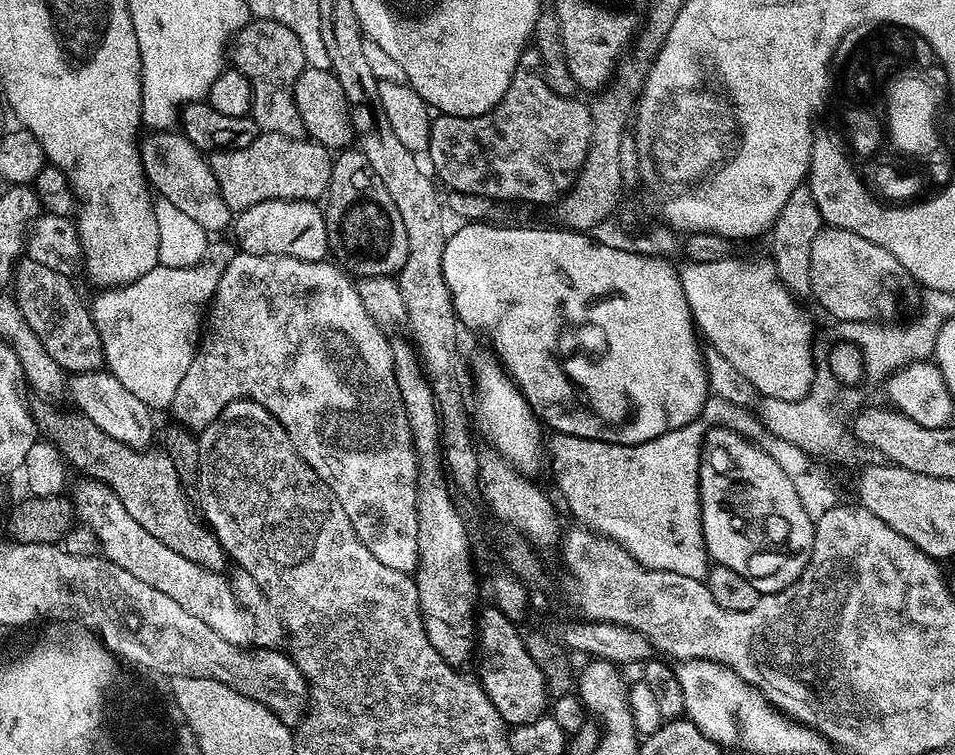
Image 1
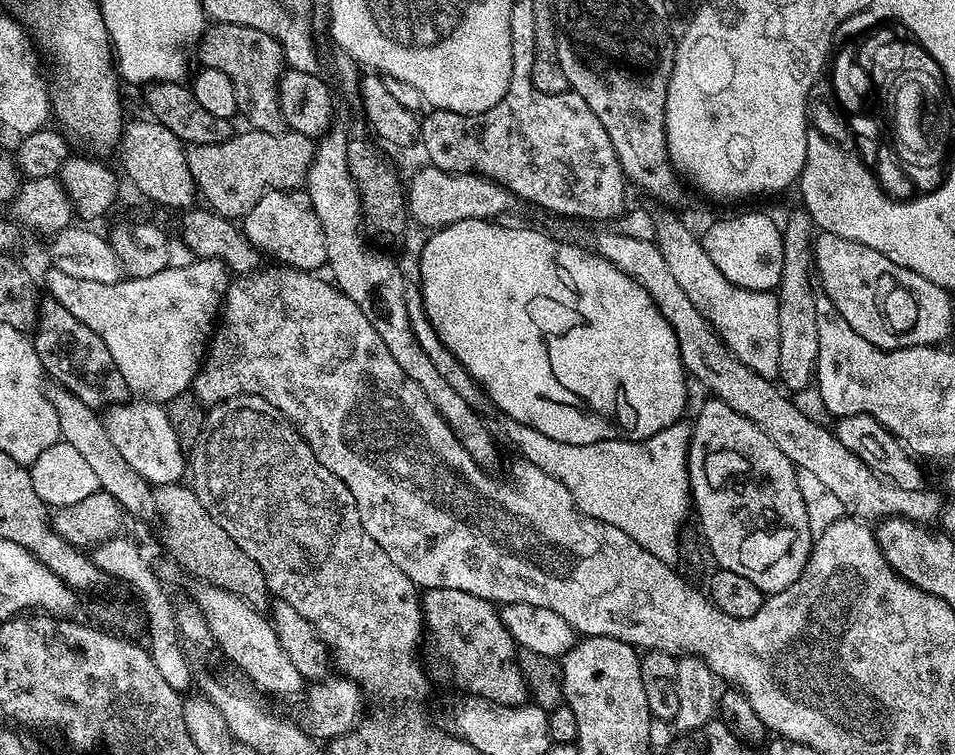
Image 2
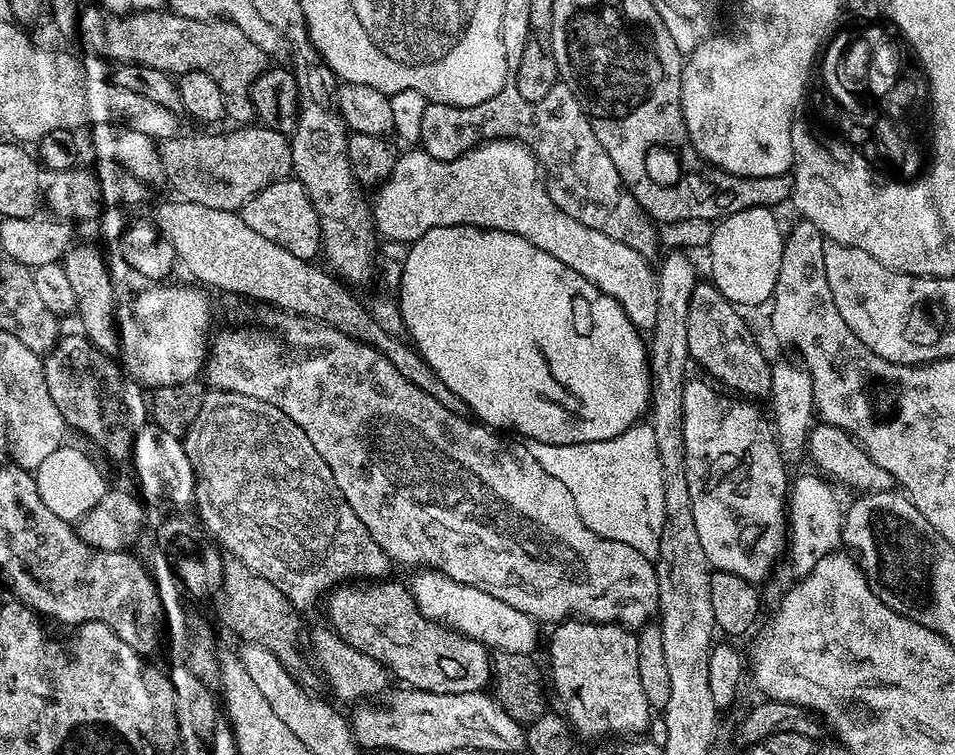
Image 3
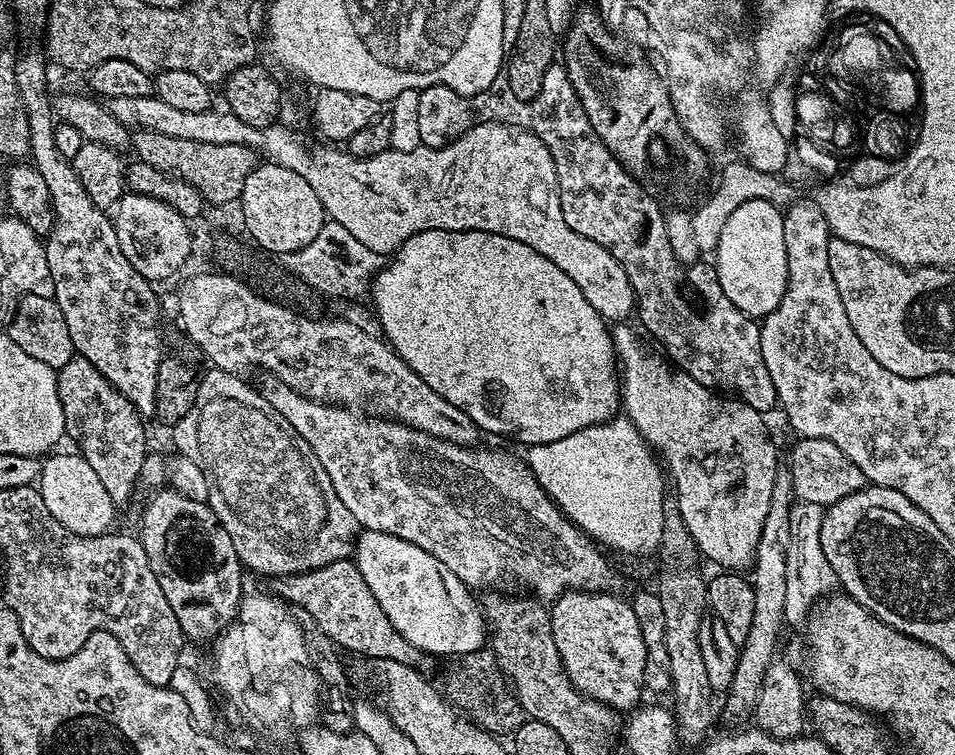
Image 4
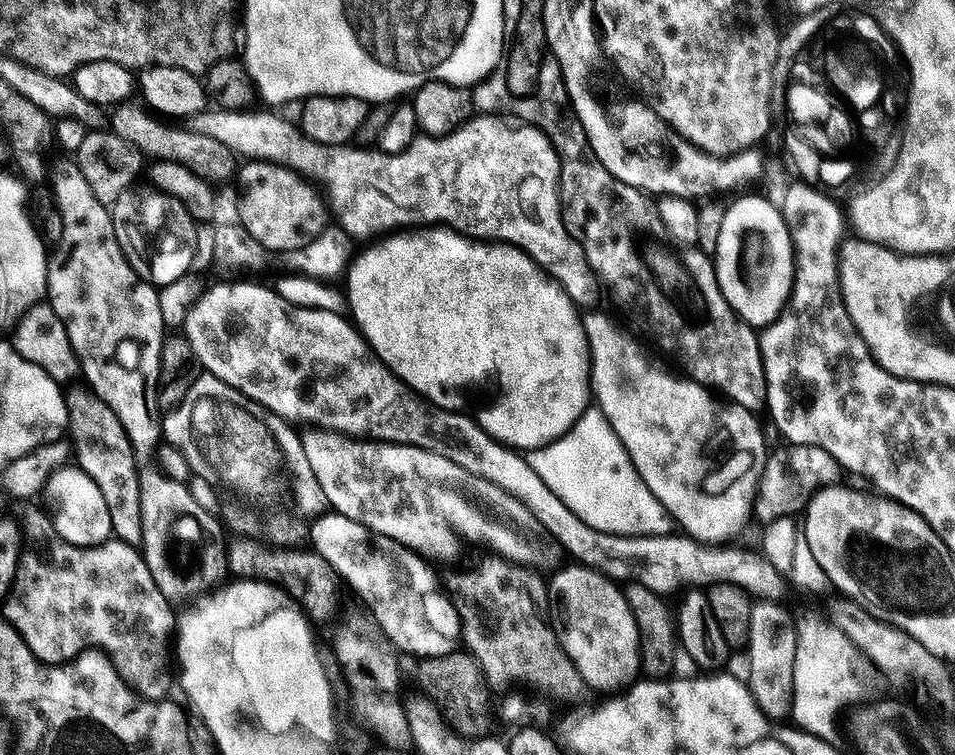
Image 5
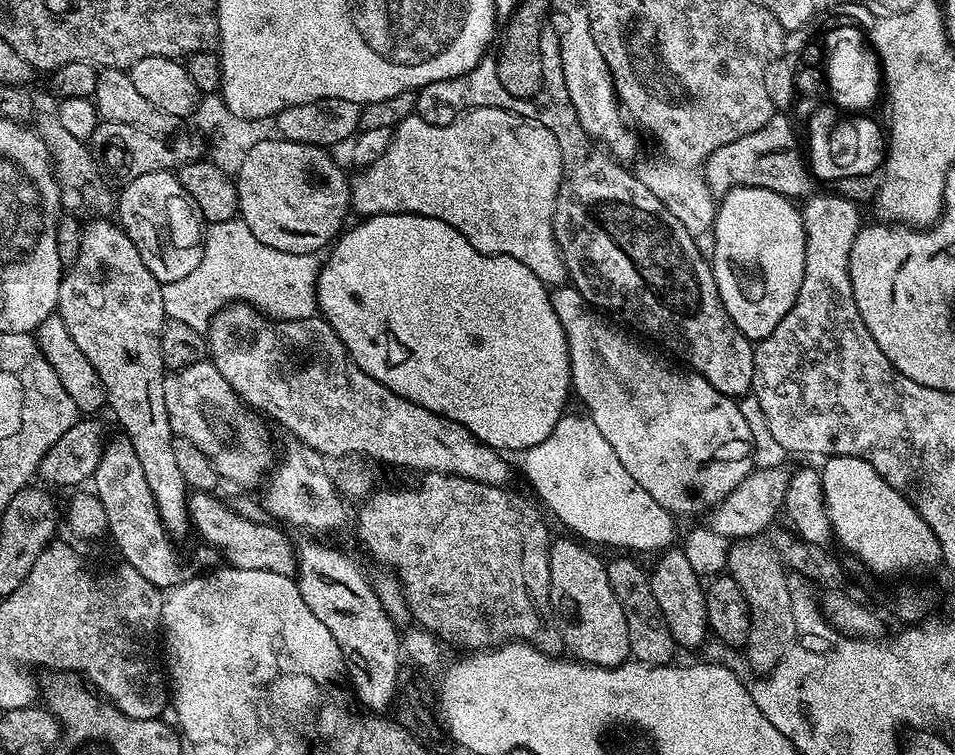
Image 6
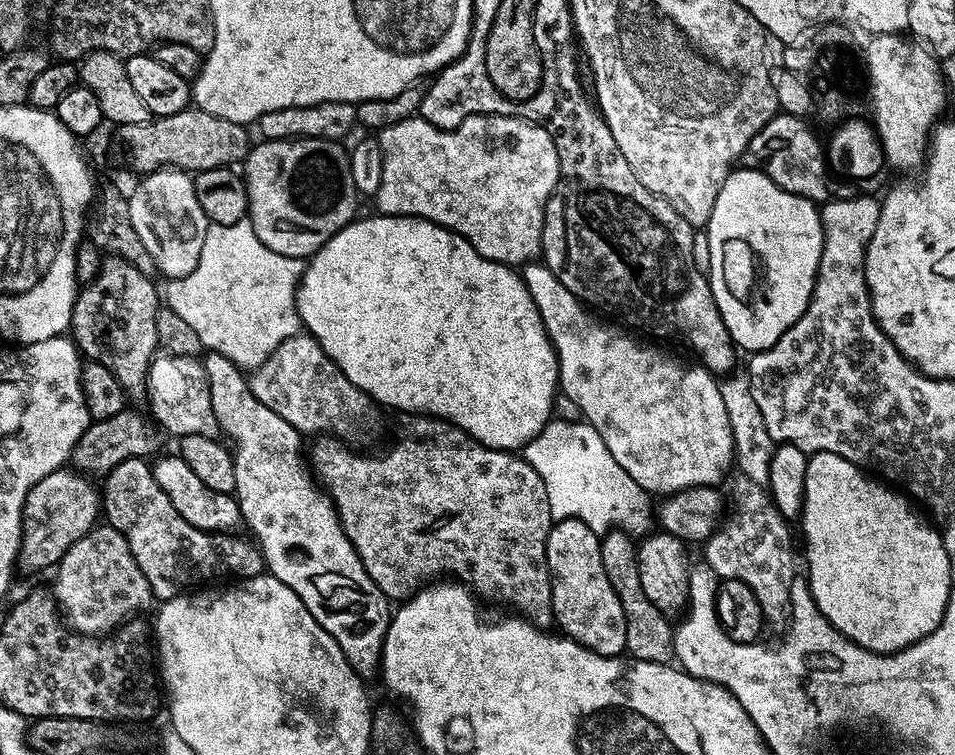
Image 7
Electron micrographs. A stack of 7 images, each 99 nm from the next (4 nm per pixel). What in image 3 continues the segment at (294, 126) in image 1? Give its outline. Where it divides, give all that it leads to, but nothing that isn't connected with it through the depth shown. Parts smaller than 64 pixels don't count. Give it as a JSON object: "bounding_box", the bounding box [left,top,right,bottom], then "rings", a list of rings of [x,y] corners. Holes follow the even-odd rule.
{"bounding_box":[78,6,270,126],"rings":[[[93,6],[88,8],[84,13],[81,11],[80,24],[78,20],[78,32],[80,28],[80,40],[93,52],[96,56],[109,56],[112,62],[131,62],[134,64],[145,64],[146,66],[154,66],[154,70],[162,70],[169,74],[179,74],[182,72],[201,72],[202,74],[210,74],[210,78],[214,78],[214,82],[218,82],[218,90],[222,90],[222,98],[226,98],[226,117],[229,121],[235,122],[240,126],[248,126],[256,120],[255,106],[252,104],[251,88],[254,86],[256,79],[261,76],[264,69],[269,67],[270,60],[264,55],[258,46],[254,46],[254,42],[250,42],[250,38],[246,38],[246,34],[242,34],[242,30],[238,30],[238,26],[231,24],[229,20],[191,20],[185,16],[180,16],[178,13],[171,10],[153,10],[151,12],[130,12],[127,14],[117,14],[108,12],[105,8]]]}

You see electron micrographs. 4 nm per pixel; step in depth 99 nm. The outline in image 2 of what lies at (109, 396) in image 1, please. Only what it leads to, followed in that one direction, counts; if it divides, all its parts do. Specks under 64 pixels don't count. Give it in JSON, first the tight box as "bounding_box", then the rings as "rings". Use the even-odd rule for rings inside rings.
{"bounding_box":[102,400,186,487],"rings":[[[128,400],[107,409],[102,421],[111,445],[117,447],[122,458],[150,485],[160,487],[179,483],[185,477],[186,456],[163,405],[151,401]]]}

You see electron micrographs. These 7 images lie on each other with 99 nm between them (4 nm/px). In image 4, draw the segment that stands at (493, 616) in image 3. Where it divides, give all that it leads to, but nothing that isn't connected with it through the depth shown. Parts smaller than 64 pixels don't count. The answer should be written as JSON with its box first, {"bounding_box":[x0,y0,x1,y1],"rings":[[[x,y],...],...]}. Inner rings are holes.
{"bounding_box":[354,530,486,658],"rings":[[[364,530],[354,541],[354,563],[370,594],[374,594],[386,618],[390,618],[390,626],[394,626],[394,630],[398,630],[398,634],[402,634],[402,638],[406,638],[406,642],[410,642],[418,650],[427,652],[434,658],[459,658],[485,647],[486,621],[481,605],[472,597],[475,596],[473,589],[462,583],[458,574],[454,574],[454,570],[446,570],[446,566],[442,566],[438,558],[426,554],[422,546],[414,546],[414,542],[394,538],[394,534]]]}

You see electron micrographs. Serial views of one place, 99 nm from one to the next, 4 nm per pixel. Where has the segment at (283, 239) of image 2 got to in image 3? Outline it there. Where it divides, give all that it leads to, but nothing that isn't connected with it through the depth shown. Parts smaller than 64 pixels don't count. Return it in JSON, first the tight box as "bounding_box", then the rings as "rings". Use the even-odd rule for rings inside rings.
{"bounding_box":[242,178,321,261],"rings":[[[289,178],[266,186],[258,194],[254,194],[250,202],[244,204],[242,215],[246,225],[255,233],[270,238],[271,242],[290,250],[295,257],[315,261],[316,255],[321,255],[320,219],[300,180]]]}

